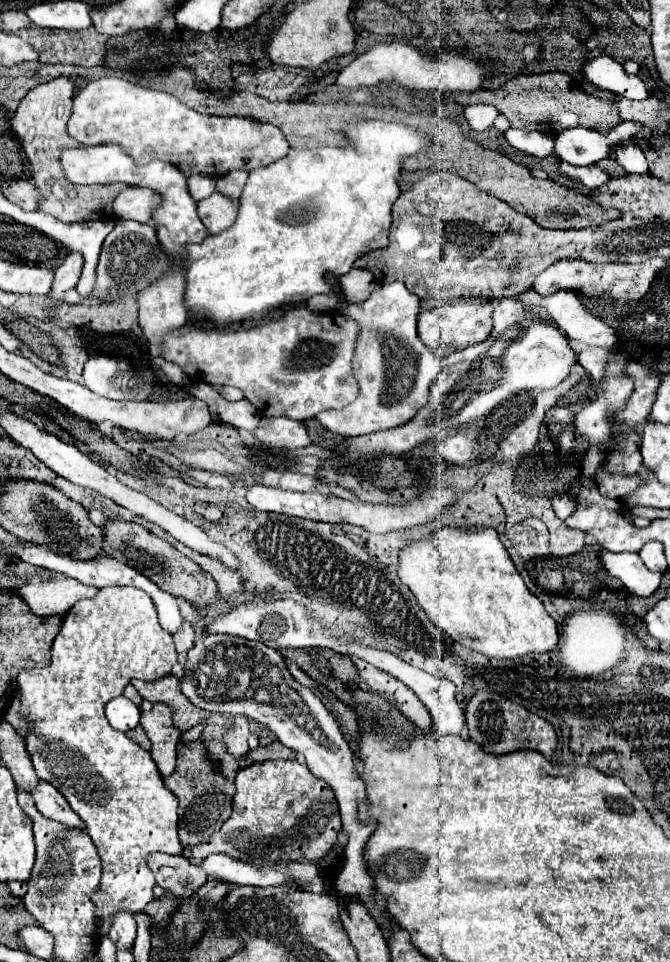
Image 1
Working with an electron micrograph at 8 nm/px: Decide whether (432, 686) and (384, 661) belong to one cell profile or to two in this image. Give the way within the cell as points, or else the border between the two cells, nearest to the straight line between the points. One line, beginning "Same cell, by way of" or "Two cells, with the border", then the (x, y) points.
Same cell, by way of (408, 675)

